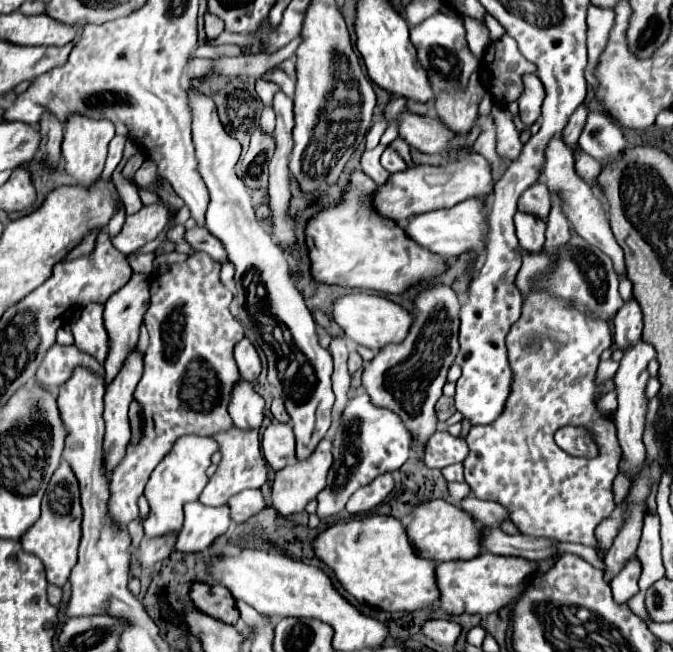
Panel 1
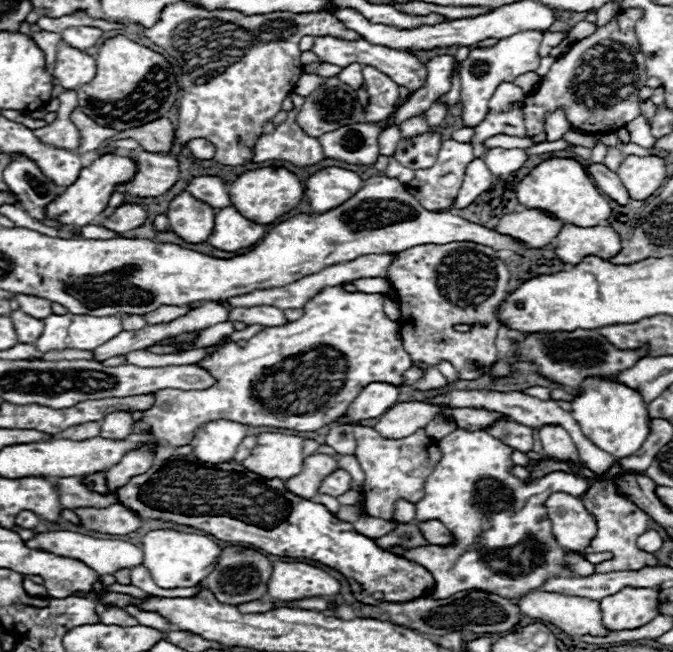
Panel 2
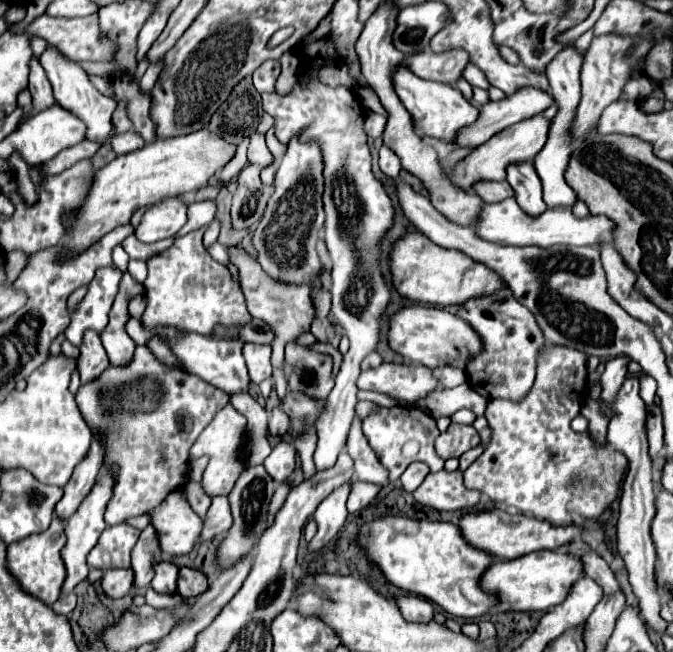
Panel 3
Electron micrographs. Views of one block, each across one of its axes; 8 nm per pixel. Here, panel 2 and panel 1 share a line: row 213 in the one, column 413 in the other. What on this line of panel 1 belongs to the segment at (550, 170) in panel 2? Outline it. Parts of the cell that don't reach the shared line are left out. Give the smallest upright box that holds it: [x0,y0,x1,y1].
[314,516,440,612]

